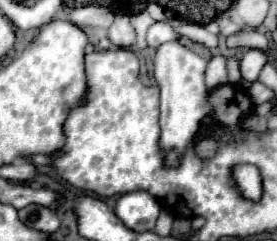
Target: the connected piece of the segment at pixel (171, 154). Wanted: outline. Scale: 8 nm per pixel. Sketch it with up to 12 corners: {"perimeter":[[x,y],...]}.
{"perimeter":[[171,40],[153,64],[161,146],[179,164],[211,112],[207,54]]}

